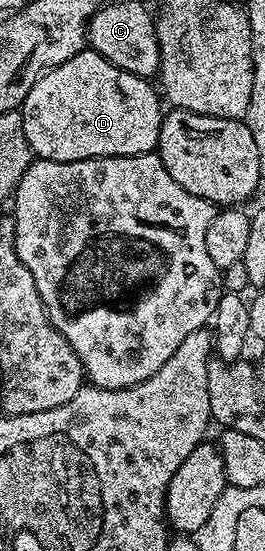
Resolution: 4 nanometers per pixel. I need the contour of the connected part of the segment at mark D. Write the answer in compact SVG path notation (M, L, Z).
M87 48L79 54L73 54L68 60L64 60L64 64L42 74L40 80L32 84L32 92L28 92L28 96L22 101L22 127L31 155L44 160L71 162L151 153L158 144L164 109L162 110L159 91L155 87L154 91L150 85L147 79L116 68L95 50Z

